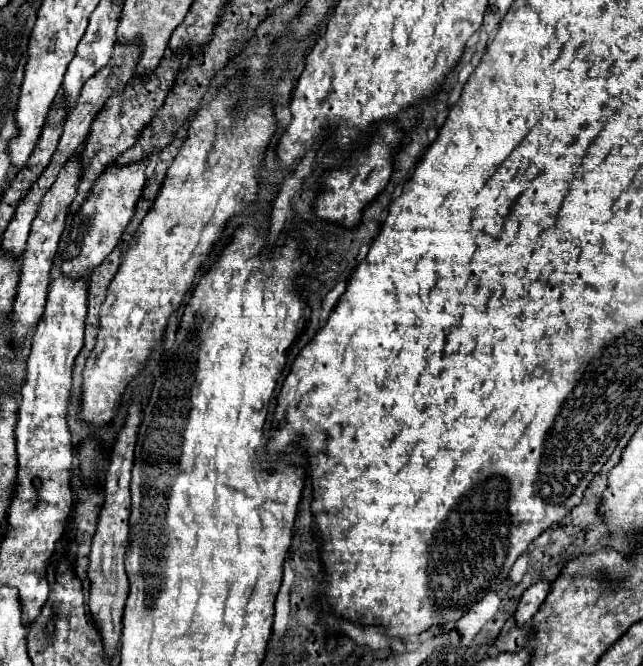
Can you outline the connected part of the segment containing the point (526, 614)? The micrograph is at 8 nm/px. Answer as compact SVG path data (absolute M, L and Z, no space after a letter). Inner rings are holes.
M540 579L538 583L534 583L532 587L528 587L524 591L524 595L520 599L520 605L516 609L516 621L518 621L518 625L532 621L532 617L538 613L540 605L544 603L548 591L550 591L550 581L544 581L544 579Z

